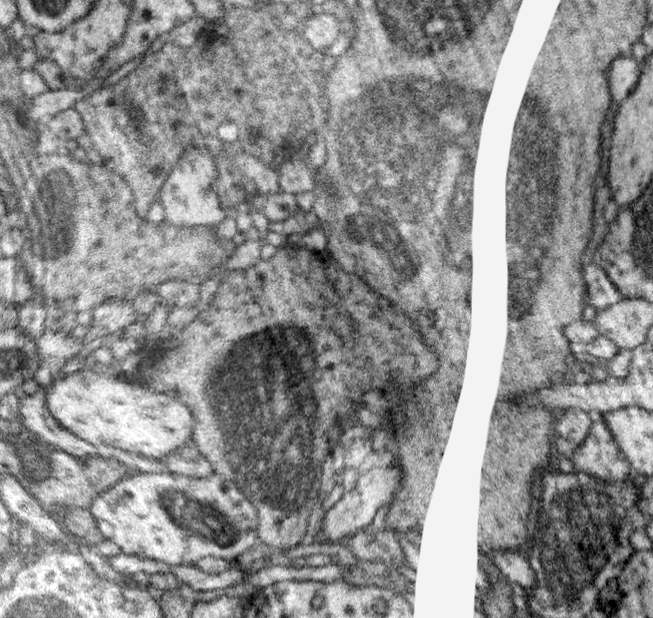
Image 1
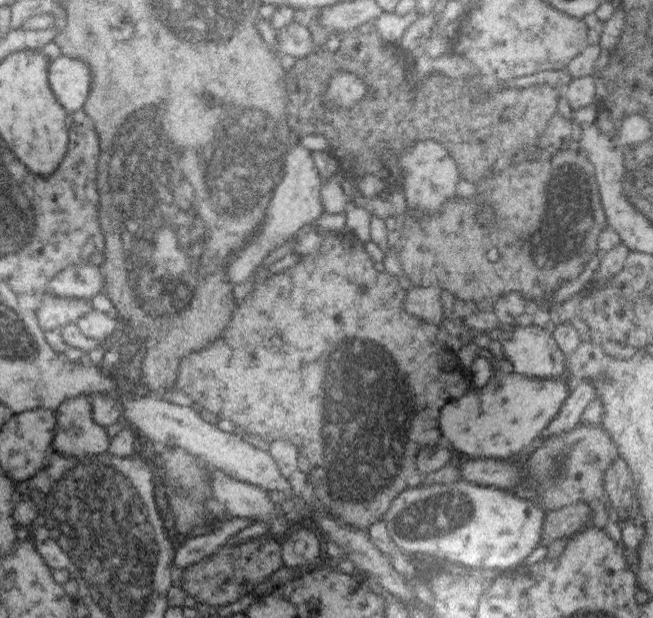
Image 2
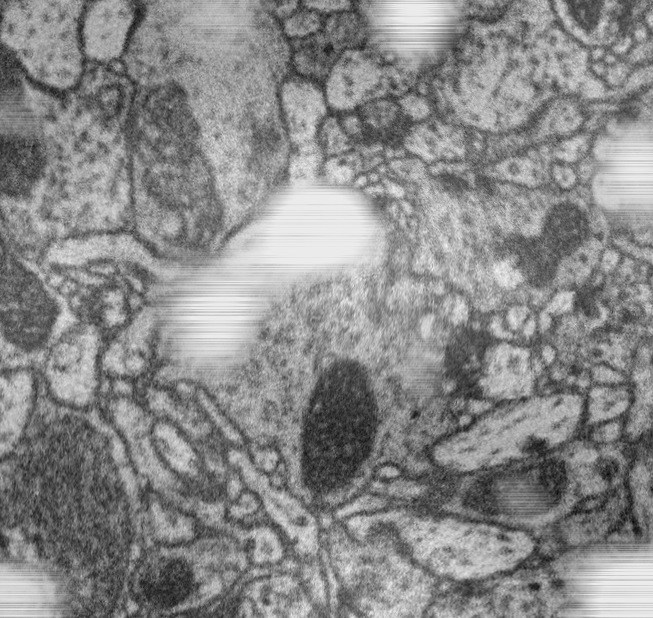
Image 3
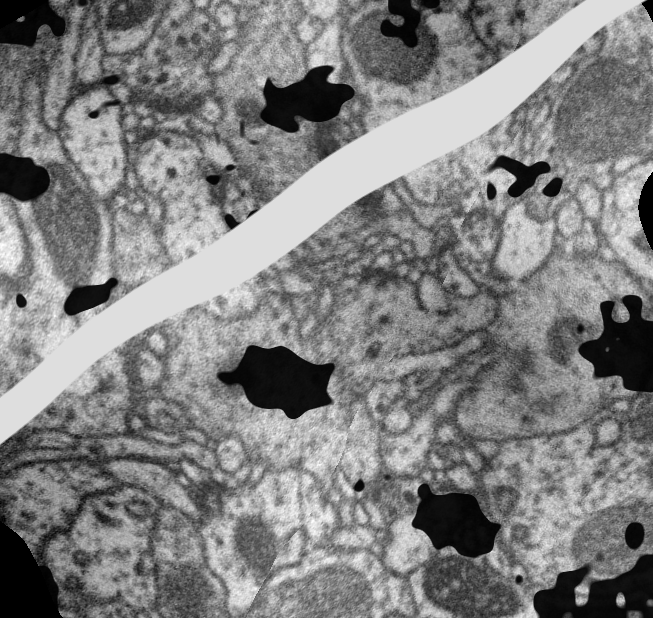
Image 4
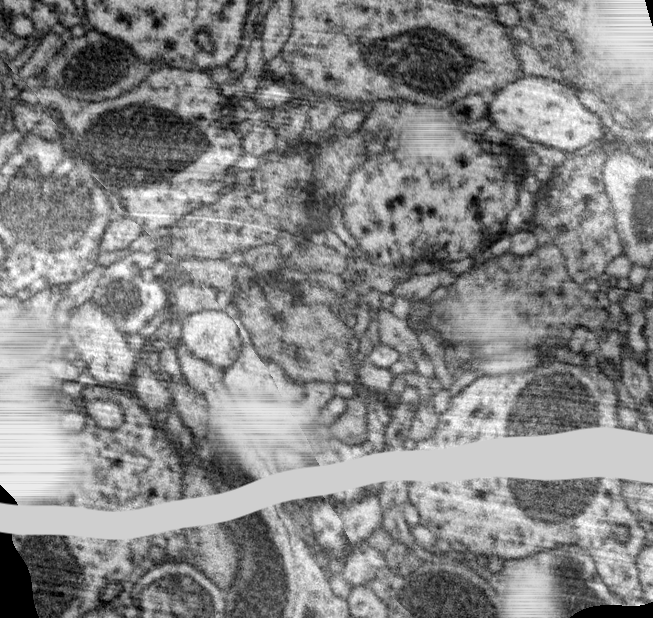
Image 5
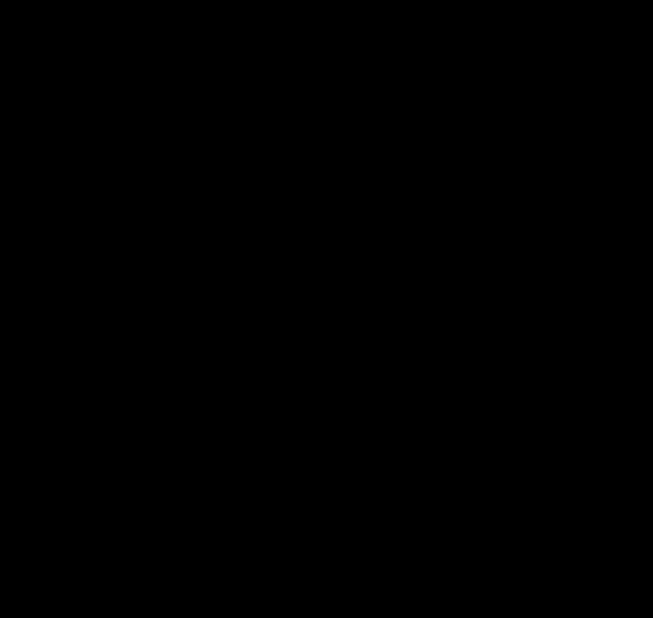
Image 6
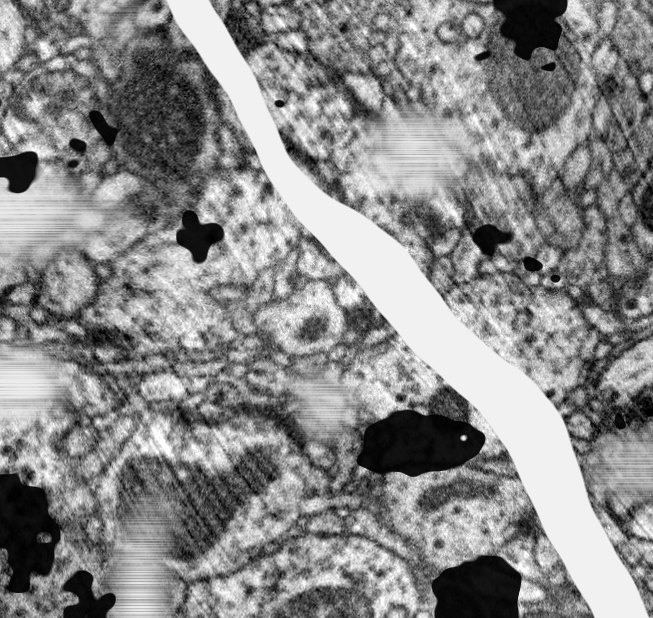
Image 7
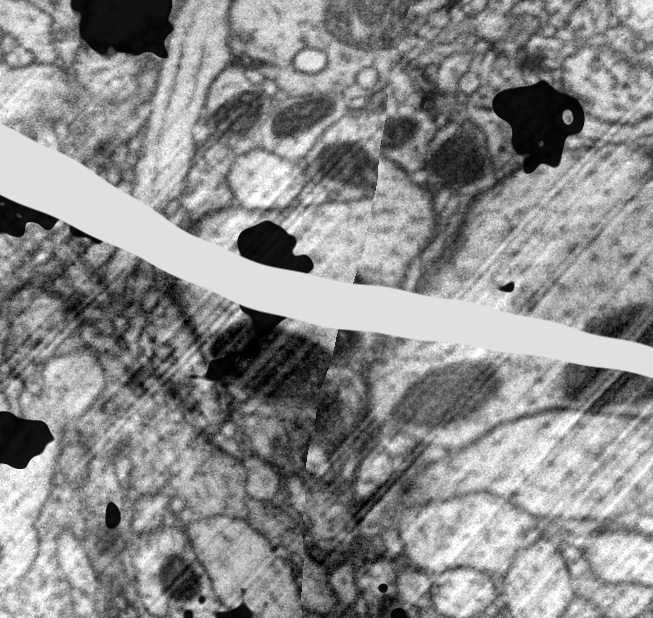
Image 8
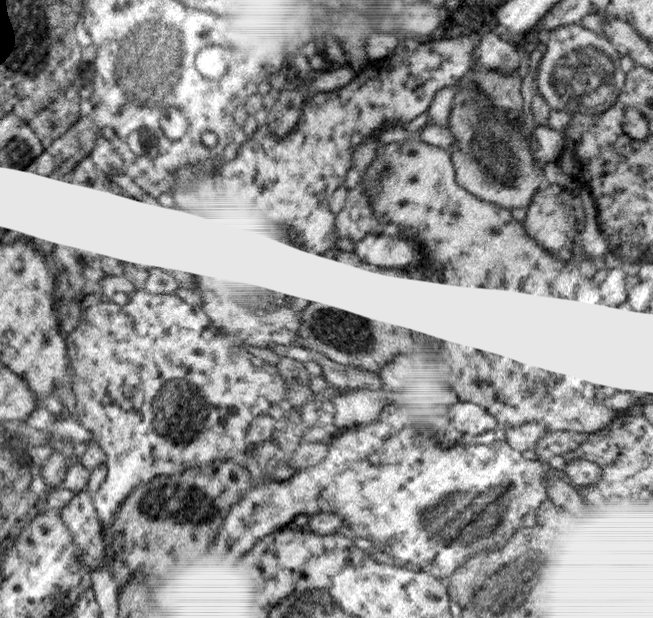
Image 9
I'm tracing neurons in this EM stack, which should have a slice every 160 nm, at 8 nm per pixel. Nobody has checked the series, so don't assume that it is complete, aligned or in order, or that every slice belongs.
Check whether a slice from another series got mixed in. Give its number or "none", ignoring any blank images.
8

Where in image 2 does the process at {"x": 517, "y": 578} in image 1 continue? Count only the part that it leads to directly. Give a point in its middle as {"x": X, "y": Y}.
{"x": 191, "y": 551}

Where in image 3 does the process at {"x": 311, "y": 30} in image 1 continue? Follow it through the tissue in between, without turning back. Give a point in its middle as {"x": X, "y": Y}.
{"x": 300, "y": 24}

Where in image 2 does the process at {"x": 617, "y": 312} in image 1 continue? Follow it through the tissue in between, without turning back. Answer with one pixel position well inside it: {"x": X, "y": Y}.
{"x": 53, "y": 313}

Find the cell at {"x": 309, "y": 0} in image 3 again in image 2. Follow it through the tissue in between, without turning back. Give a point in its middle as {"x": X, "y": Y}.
{"x": 345, "y": 16}

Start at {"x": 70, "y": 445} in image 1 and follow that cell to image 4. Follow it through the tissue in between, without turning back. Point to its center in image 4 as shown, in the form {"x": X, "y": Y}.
{"x": 91, "y": 51}

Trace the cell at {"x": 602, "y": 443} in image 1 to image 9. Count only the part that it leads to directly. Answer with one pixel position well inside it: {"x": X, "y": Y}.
{"x": 550, "y": 218}

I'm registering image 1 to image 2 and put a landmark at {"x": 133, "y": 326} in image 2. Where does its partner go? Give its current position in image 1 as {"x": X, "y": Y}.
{"x": 530, "y": 330}

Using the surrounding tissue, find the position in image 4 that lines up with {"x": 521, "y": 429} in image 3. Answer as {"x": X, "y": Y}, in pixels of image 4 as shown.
{"x": 108, "y": 166}

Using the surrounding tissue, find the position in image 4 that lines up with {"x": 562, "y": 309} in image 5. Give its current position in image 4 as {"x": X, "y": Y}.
{"x": 276, "y": 58}

